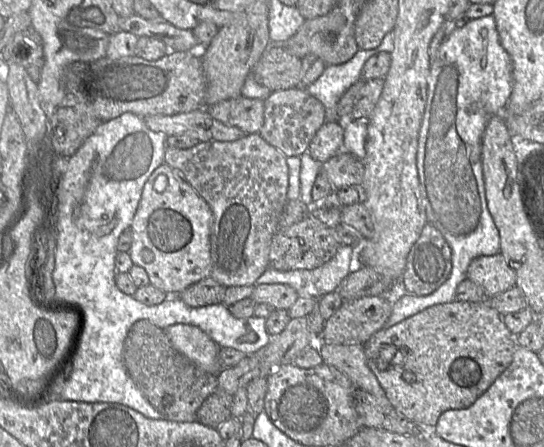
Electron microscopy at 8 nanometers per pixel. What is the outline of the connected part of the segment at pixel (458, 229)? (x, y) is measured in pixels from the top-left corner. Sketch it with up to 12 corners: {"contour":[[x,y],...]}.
{"contour":[[494,16],[431,59],[417,171],[452,250],[433,293],[398,292],[391,327],[455,300],[471,261],[500,253],[481,164],[512,92]]}

